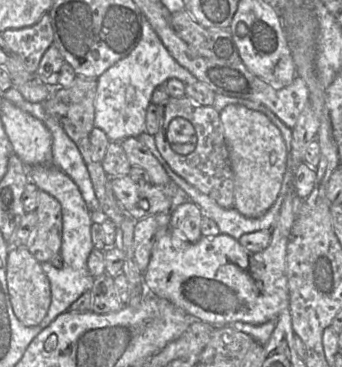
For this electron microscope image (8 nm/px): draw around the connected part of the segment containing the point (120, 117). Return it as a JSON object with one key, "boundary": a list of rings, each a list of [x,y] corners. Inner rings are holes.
{"boundary":[[[144,16],[142,27],[141,38],[136,47],[97,79],[94,127],[103,130],[111,142],[138,137],[146,131],[146,111],[151,103],[152,93],[158,85],[165,84],[172,78],[184,84],[198,81],[173,59]]]}

